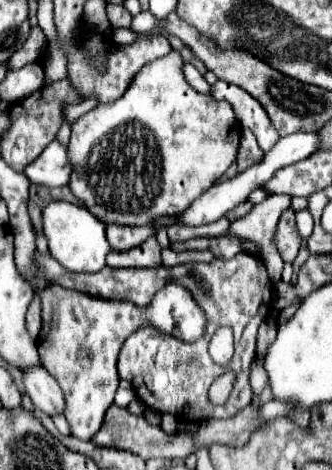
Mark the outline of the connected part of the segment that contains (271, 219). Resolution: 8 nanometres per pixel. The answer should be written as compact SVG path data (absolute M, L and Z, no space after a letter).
M273 195L267 197L263 203L255 205L251 213L231 223L231 231L227 235L237 235L243 239L255 241L263 251L263 261L271 281L281 279L283 271L283 257L275 245L275 233L279 225L279 215L289 207L287 195Z

